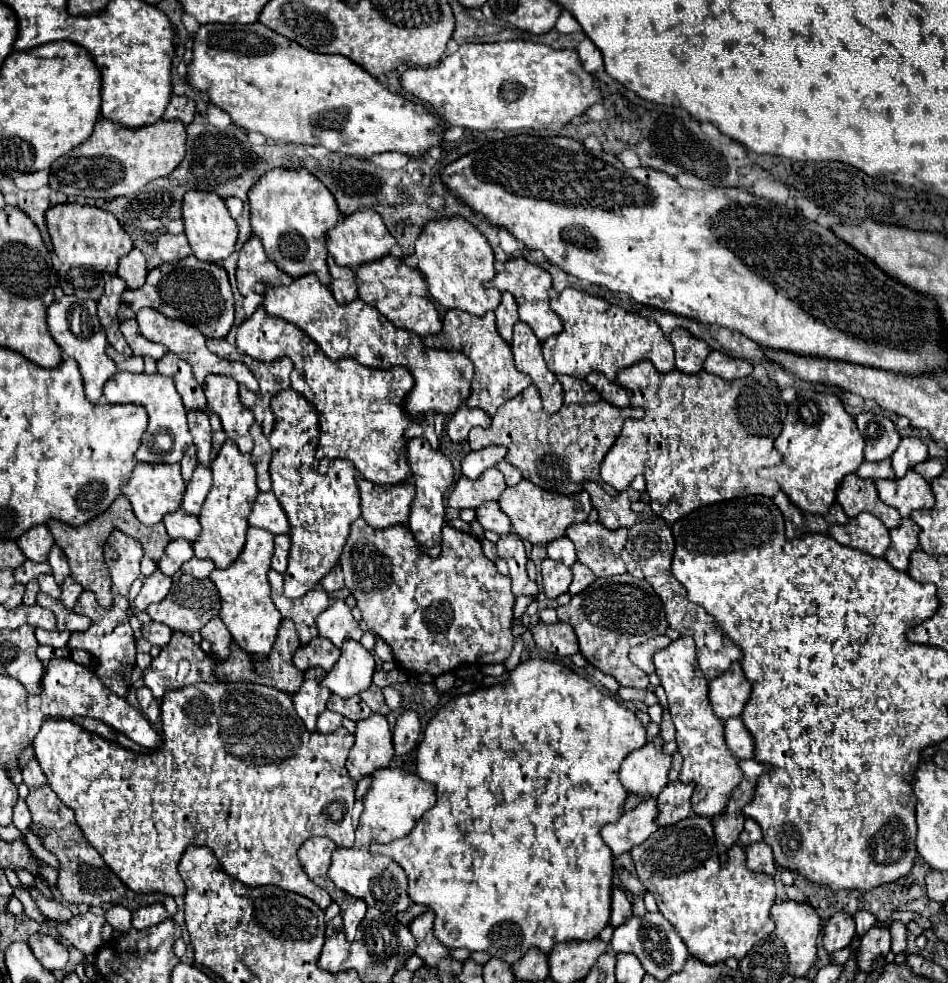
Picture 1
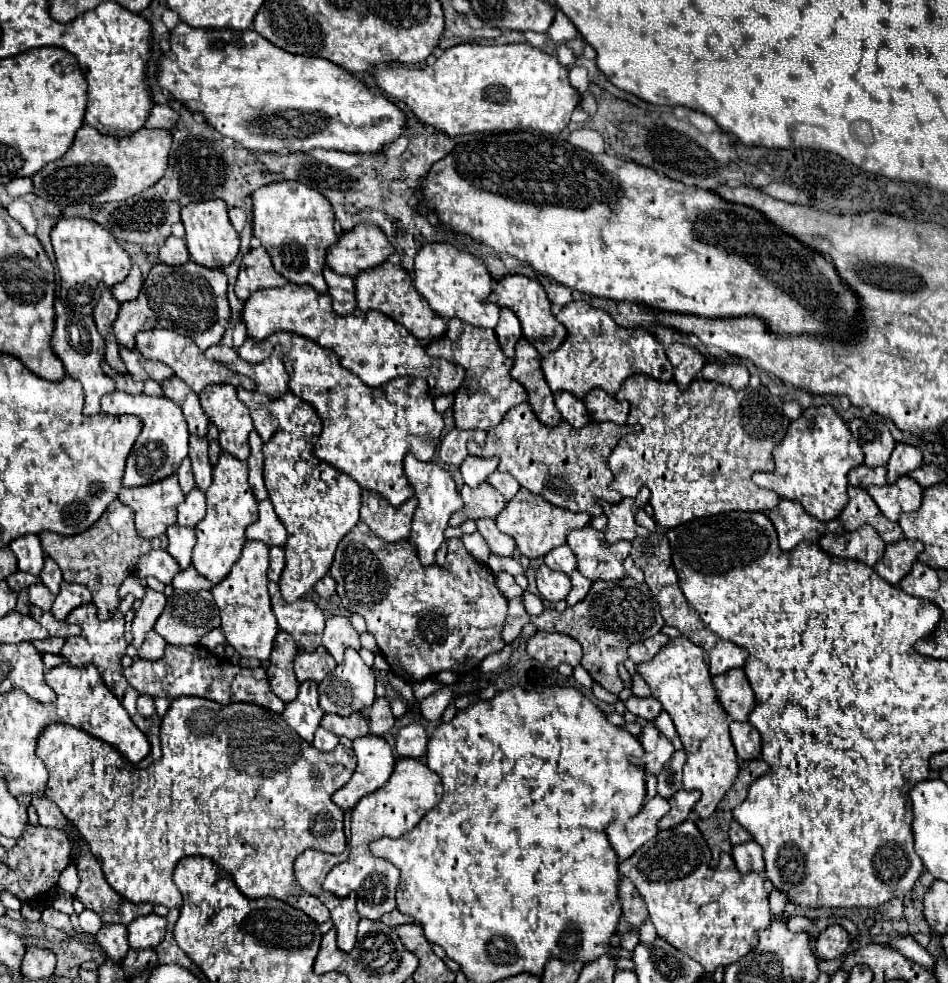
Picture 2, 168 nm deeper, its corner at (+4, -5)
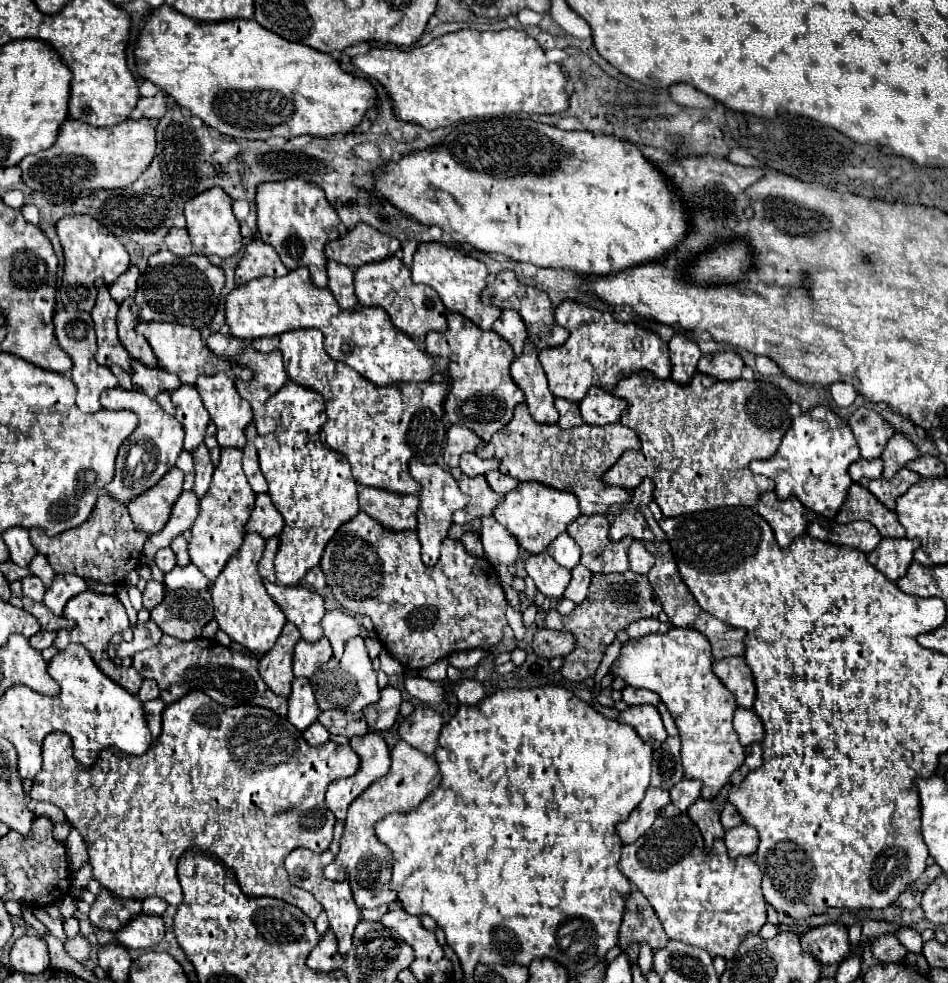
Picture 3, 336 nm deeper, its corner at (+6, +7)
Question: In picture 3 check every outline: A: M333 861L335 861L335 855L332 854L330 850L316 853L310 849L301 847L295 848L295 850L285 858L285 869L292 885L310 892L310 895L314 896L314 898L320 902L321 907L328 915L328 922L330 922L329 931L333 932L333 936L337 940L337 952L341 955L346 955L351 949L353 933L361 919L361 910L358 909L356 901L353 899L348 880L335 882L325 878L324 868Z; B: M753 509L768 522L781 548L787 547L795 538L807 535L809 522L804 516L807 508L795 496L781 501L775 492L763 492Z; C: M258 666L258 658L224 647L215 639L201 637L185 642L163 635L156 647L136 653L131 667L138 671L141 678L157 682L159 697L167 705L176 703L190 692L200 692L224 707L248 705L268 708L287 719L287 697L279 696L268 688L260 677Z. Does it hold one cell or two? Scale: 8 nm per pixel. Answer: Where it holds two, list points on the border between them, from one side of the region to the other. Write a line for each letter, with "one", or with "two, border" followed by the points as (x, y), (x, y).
A: one
B: one
C: one

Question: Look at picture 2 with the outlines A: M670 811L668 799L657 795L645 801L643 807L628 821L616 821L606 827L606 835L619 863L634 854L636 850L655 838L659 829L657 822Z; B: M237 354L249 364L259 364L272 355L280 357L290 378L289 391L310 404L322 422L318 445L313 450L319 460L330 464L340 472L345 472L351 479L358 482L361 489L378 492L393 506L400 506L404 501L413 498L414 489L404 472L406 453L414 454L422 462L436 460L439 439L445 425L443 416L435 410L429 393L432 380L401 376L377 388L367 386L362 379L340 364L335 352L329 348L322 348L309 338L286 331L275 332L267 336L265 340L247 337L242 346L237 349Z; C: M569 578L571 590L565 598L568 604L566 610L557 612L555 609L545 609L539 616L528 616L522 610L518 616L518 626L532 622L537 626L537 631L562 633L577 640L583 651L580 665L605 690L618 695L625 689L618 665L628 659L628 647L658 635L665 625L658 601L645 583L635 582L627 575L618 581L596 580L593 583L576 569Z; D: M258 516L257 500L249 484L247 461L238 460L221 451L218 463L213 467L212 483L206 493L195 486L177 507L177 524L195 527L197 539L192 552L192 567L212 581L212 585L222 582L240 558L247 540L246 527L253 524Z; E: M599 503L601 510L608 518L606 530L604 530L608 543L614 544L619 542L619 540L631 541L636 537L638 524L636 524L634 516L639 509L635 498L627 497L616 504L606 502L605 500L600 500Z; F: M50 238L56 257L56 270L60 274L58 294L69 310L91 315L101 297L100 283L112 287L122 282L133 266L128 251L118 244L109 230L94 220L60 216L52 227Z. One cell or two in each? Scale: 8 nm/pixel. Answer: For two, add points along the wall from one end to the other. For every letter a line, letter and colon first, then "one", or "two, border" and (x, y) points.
A: one
B: one
C: two, border (592, 582), (585, 595), (576, 603), (568, 606)
D: two, border (205, 493), (205, 512), (195, 524), (195, 527)
E: one
F: one

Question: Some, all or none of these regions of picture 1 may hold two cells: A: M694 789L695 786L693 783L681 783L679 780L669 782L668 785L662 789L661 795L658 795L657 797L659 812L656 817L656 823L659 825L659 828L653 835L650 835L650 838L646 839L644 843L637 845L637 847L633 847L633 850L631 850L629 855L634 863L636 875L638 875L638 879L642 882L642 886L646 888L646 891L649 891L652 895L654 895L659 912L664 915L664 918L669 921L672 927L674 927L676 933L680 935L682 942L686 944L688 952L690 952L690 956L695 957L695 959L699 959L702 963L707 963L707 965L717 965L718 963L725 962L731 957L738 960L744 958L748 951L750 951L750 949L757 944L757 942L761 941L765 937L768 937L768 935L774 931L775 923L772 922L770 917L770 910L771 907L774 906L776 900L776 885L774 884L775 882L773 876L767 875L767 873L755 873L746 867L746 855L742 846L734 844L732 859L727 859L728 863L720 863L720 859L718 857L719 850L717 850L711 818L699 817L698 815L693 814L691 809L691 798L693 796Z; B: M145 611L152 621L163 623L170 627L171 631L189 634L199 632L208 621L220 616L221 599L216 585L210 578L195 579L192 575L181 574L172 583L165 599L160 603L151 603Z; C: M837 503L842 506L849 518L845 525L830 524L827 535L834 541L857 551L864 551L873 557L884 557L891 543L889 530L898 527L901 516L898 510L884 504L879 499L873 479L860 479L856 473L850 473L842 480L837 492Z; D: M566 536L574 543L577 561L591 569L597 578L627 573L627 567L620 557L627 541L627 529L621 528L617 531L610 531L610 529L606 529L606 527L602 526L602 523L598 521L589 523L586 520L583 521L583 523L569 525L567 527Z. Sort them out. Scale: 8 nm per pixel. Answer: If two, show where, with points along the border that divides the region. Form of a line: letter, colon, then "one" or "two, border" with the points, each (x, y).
A: two, border (693, 814), (682, 818), (677, 823), (659, 826)
B: one
C: two, border (849, 518), (864, 511), (871, 512), (889, 529)
D: one

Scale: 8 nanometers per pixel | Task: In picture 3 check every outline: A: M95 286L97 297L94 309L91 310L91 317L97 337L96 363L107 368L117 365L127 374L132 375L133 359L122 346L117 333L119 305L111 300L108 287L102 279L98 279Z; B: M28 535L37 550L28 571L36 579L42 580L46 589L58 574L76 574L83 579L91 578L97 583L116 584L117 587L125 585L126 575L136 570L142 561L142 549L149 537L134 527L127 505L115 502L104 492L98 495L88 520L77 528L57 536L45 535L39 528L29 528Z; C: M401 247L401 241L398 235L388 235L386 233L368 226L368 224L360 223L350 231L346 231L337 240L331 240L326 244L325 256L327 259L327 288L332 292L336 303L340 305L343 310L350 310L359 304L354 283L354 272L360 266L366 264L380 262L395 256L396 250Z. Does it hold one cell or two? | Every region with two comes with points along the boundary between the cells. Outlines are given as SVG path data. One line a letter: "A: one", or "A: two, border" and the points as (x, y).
A: one
B: two, border (37, 553), (39, 552), (44, 557), (55, 574)
C: two, border (327, 260), (331, 259), (337, 263), (347, 265), (354, 271)

